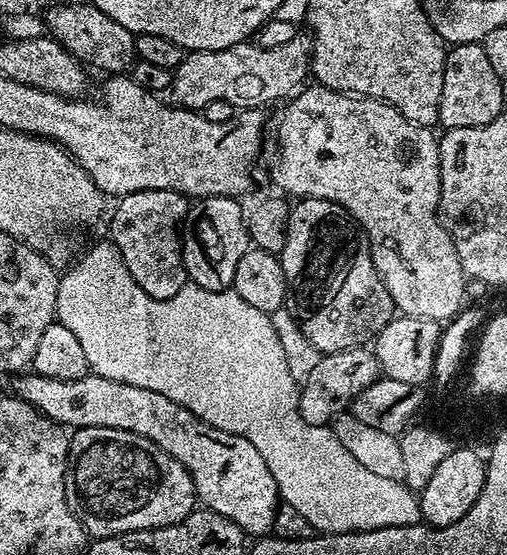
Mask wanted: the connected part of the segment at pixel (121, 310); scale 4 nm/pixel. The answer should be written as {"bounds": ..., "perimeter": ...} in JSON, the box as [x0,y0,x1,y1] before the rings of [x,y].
{"bounds":[55,241,422,535],"perimeter":[[[111,241],[95,244],[79,259],[72,264],[73,271],[66,275],[64,272],[57,280],[55,319],[79,337],[92,374],[163,393],[163,397],[183,405],[204,423],[247,437],[247,441],[259,449],[263,461],[267,461],[267,469],[271,469],[271,477],[275,477],[278,496],[305,517],[317,533],[347,535],[380,527],[413,529],[422,522],[421,504],[408,484],[371,473],[343,447],[333,430],[328,426],[313,427],[300,415],[299,383],[291,375],[266,312],[247,305],[232,289],[208,291],[186,285],[170,299],[147,297],[143,289],[135,285],[131,273],[127,273],[127,265],[123,265],[123,257]]]}

